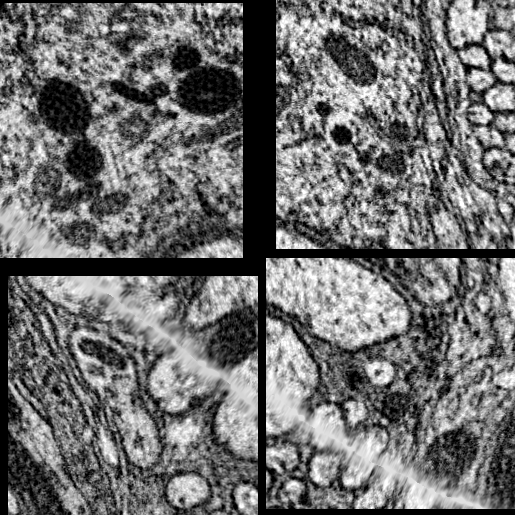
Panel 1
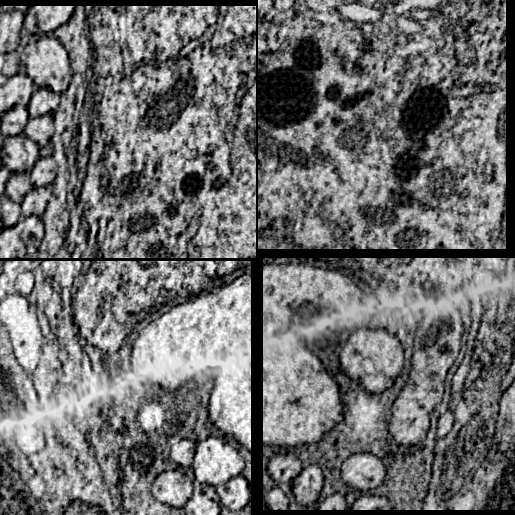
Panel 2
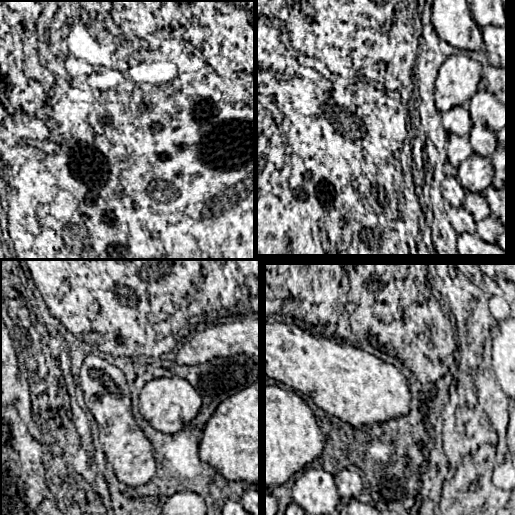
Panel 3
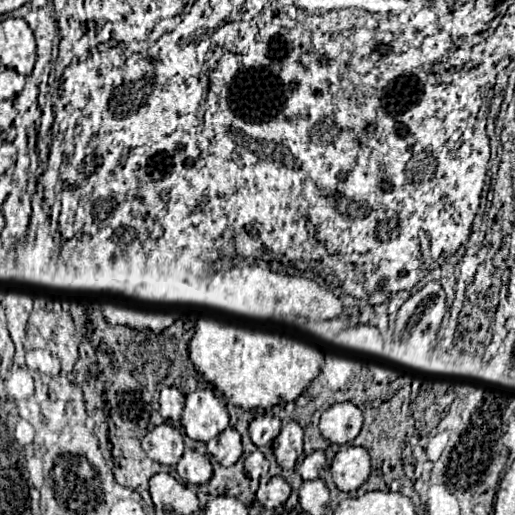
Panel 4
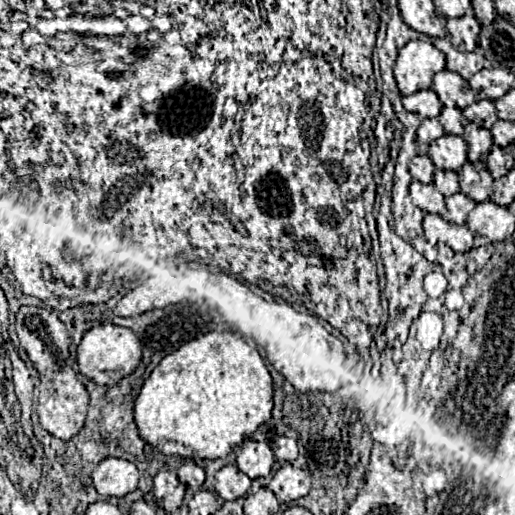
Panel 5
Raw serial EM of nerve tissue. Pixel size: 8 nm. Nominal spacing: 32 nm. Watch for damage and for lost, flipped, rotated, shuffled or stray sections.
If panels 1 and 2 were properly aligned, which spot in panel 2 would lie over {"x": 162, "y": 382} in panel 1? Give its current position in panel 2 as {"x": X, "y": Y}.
{"x": 390, "y": 361}

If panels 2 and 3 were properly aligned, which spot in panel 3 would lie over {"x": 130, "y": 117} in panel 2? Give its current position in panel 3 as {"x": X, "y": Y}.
{"x": 377, "y": 130}

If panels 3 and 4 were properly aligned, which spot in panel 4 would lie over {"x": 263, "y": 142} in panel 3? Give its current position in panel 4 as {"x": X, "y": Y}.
{"x": 222, "y": 106}

